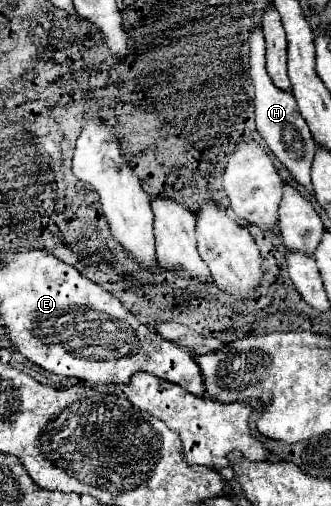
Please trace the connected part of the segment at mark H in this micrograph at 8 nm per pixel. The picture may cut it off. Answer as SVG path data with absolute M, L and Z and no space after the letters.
M253 26L249 30L247 46L249 46L249 78L255 88L253 102L255 102L257 130L263 136L263 140L267 142L269 150L289 168L289 172L295 176L295 180L313 192L311 182L309 182L309 170L311 170L311 162L313 162L315 142L313 142L307 122L303 120L303 116L297 110L297 102L295 102L293 94L289 90L277 88L265 70L265 38L263 38L261 26Z

